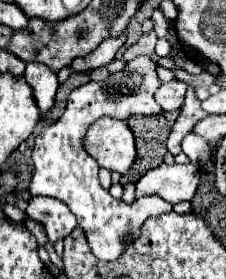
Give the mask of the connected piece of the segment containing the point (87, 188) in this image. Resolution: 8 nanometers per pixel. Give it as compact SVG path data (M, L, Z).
M136 56L126 64L124 70L110 74L102 82L88 82L78 86L66 104L64 114L48 128L44 128L32 148L34 160L34 176L30 182L32 196L54 196L68 204L74 212L78 226L86 232L90 250L100 260L116 260L124 250L124 238L136 238L140 234L140 226L148 216L158 216L172 210L166 200L158 196L142 196L134 204L126 204L122 200L112 198L108 190L104 190L98 182L98 162L86 152L82 138L84 132L102 116L128 120L130 116L152 116L160 114L162 108L156 108L154 92L160 88L160 78L156 74L158 64L150 60L150 56Z

